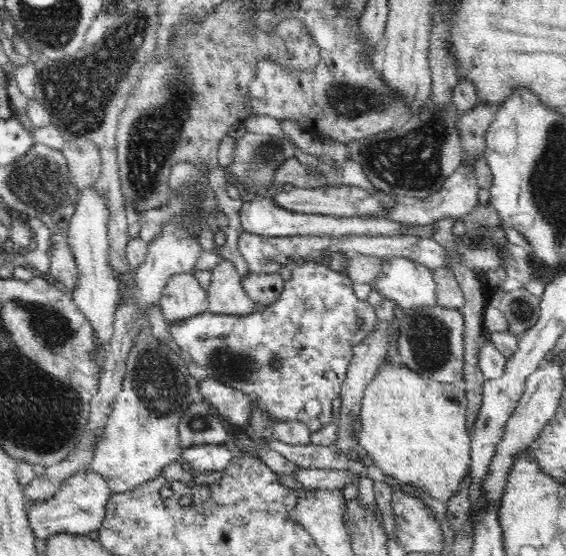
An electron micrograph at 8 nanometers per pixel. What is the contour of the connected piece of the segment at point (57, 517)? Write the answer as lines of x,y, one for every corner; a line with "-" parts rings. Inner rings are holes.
91,469
78,471
66,479
57,493
46,502
28,504
29,525
35,537
44,540
51,535
59,535
59,533
90,535
101,527
101,523
105,519
105,509
111,496
109,484
102,475

